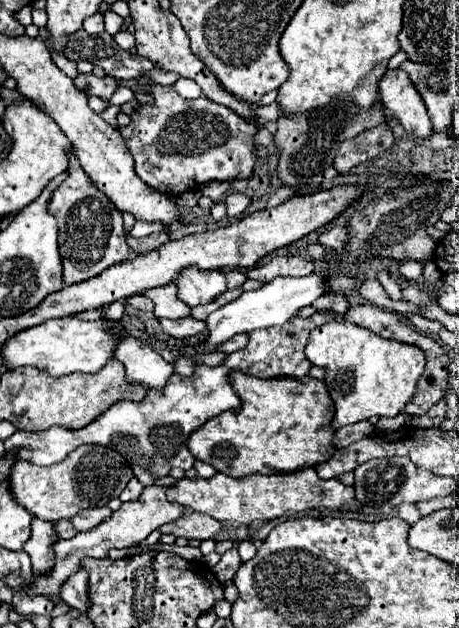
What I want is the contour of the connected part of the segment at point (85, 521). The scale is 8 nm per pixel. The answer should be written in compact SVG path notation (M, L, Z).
M102 506L102 508L86 508L86 510L80 510L74 518L70 518L70 522L72 522L72 526L78 532L86 532L86 530L96 528L110 514L112 514L112 510L108 506Z

